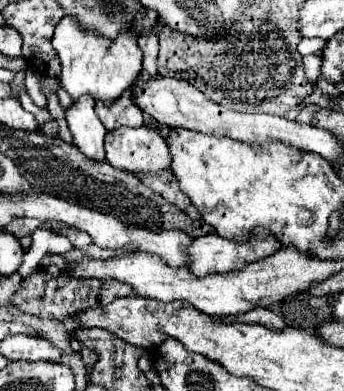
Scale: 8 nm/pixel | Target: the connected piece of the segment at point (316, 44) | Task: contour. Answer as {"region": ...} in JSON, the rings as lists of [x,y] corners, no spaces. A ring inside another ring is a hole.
{"region":[[[301,39],[297,45],[297,51],[301,51],[301,55],[311,55],[311,53],[321,51],[325,43],[327,41],[321,41],[321,39]]]}

